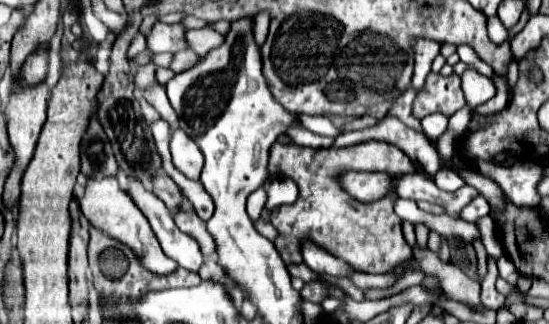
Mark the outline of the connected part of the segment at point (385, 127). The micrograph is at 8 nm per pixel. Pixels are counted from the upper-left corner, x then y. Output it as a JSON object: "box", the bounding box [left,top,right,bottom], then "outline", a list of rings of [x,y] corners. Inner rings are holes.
{"box":[333,116,441,176],"outline":[[[387,116],[379,124],[365,128],[365,130],[355,130],[355,132],[343,132],[337,136],[333,148],[343,148],[343,146],[353,146],[359,142],[367,140],[385,140],[389,144],[395,144],[401,148],[411,162],[423,170],[425,174],[433,176],[441,170],[441,158],[435,150],[435,146],[429,142],[429,138],[413,128],[407,128],[399,118]]]}

